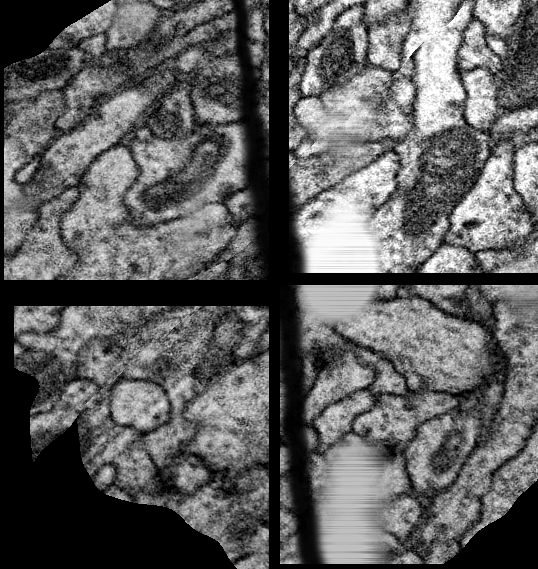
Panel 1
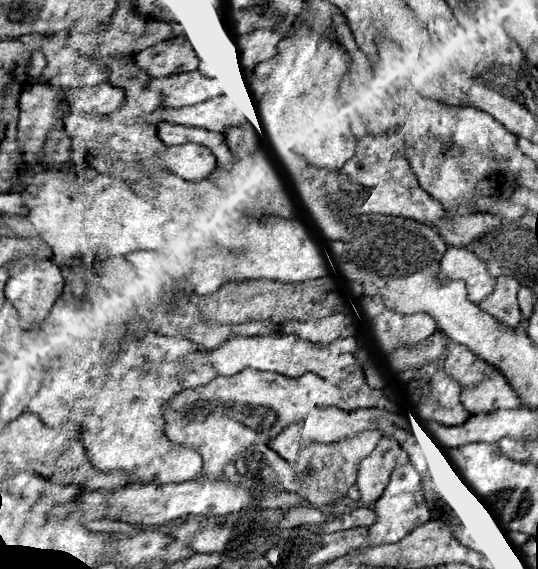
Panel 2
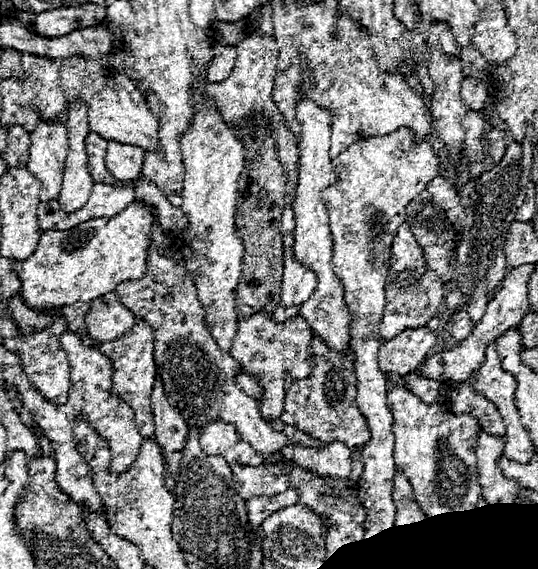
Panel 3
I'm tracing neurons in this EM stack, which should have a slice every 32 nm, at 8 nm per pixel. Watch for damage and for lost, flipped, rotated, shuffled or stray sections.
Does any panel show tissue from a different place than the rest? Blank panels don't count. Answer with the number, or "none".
none

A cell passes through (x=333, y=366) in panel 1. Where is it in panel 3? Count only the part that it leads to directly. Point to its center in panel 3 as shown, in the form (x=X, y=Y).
(x=77, y=184)

